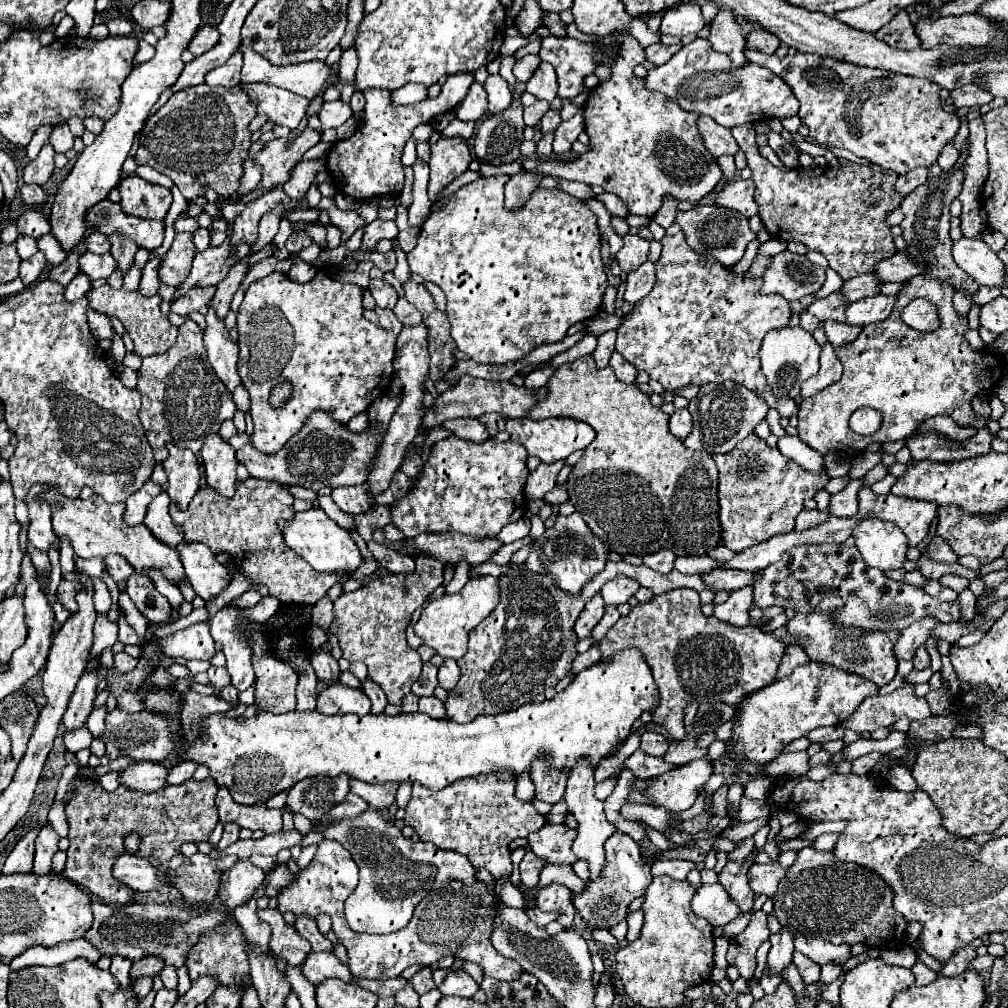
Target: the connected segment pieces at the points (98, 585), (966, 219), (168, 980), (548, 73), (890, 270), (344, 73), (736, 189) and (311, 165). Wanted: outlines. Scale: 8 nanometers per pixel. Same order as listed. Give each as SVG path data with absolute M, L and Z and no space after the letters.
M95 578L95 596L93 596L93 600L95 600L95 610L97 610L97 614L105 614L105 612L111 608L109 590L107 590L105 582L99 580L99 578Z
M983 208L961 214L960 219L960 228L966 238L977 238L987 228L987 212Z
M165 966L161 970L161 980L163 980L165 988L171 988L171 990L177 988L177 970L173 966Z
M541 62L537 72L527 82L527 92L533 94L537 100L547 100L547 102L555 100L555 96L557 96L557 78L555 78L555 70L549 62Z
M897 252L895 256L879 262L879 266L875 268L875 274L883 282L907 282L913 276L921 274L921 270L919 270L919 266L915 266L915 262L911 262L911 258Z
M351 47L342 53L340 59L340 75L339 80L335 86L339 91L347 83L353 83L355 79L355 72L358 65L358 56L355 47Z
M735 178L721 188L721 192L715 198L715 206L731 208L741 212L745 218L751 218L759 212L759 206L753 200L753 192L755 192L755 184L751 180Z
M303 160L295 166L289 182L283 186L283 190L293 198L293 200L305 200L305 194L309 186L313 184L315 176L319 172L325 172L325 162L323 160Z

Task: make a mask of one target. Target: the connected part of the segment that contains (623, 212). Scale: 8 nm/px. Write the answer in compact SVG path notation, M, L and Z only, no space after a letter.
M604 192L602 194L596 195L595 198L604 202L607 210L612 216L625 219L629 213L626 203L615 194Z

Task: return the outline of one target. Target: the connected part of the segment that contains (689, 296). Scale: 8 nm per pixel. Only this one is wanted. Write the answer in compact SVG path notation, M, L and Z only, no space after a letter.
M679 232L675 236L661 238L663 252L661 260L655 264L657 282L653 290L635 304L633 314L625 316L625 322L617 328L617 352L625 356L637 370L645 370L651 380L657 380L665 386L665 390L673 392L687 384L721 384L725 380L733 380L757 396L761 396L769 408L775 408L781 416L791 418L797 414L797 404L789 398L775 398L771 388L767 386L761 364L759 364L759 348L763 336L773 328L783 328L789 324L791 308L789 302L779 294L761 294L761 278L749 278L749 272L743 278L735 278L731 268L715 262L715 258L707 258L691 250L685 240L685 234Z

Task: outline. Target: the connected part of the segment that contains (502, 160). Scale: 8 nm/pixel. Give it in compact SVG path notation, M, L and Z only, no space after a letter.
M515 84L517 102L513 102L503 114L487 116L473 142L473 152L481 164L503 166L519 160L519 146L523 142L523 104L519 102L521 94L525 92L525 84Z

